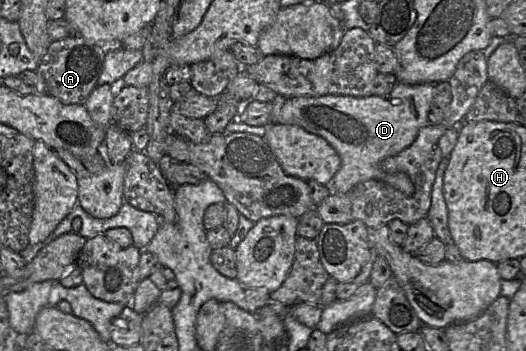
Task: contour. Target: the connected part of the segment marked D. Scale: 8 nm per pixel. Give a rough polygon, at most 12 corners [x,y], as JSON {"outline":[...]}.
{"outline":[[436,84],[386,96],[276,96],[272,123],[298,125],[339,154],[335,190],[386,173],[428,122]]}

